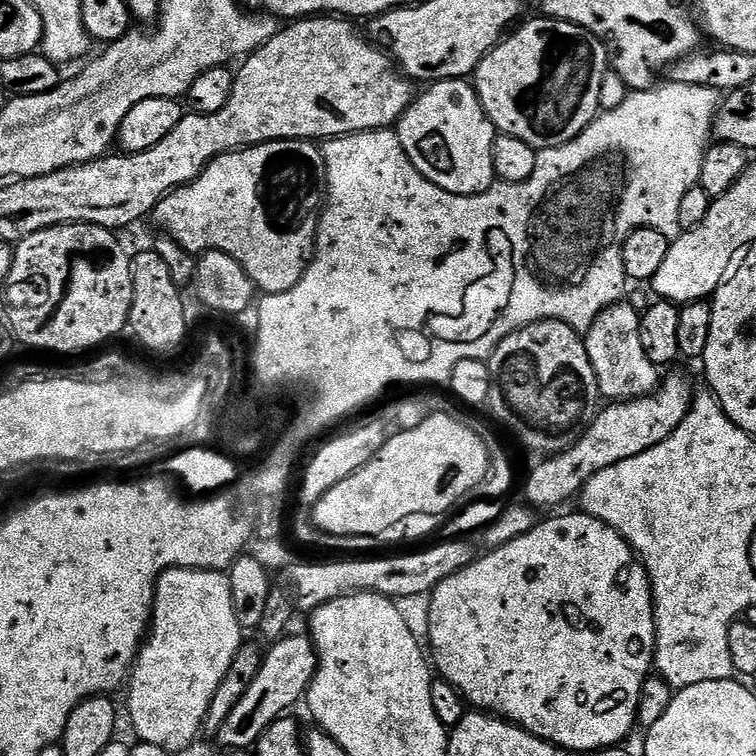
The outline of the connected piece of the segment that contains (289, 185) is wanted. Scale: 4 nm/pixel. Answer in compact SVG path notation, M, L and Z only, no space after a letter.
M271 140L265 144L255 144L253 148L242 148L234 152L227 152L218 158L211 160L202 170L198 179L191 184L185 184L182 188L175 188L173 192L161 200L160 205L154 213L154 221L160 227L159 231L166 234L178 246L193 254L205 252L225 252L230 254L246 270L246 274L256 283L257 289L264 294L282 294L294 286L302 278L302 274L308 269L308 262L314 255L316 247L316 231L320 225L320 213L326 203L326 189L328 179L326 178L326 166L324 165L323 151L310 140Z

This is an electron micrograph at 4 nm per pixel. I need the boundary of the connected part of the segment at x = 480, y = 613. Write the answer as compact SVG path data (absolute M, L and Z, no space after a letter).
M577 510L573 516L556 516L553 520L542 521L537 528L529 527L500 548L477 555L473 564L438 582L430 593L429 634L426 640L428 644L432 643L430 660L435 671L454 685L473 709L517 724L519 728L550 742L556 748L564 748L570 754L599 754L604 748L623 745L632 728L637 727L638 694L642 690L642 682L653 671L656 654L656 611L652 609L652 584L632 547L609 524Z

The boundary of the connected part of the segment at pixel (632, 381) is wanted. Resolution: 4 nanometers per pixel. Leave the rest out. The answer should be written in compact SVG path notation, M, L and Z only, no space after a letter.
M621 302L602 310L584 336L584 345L590 354L590 366L594 366L601 397L608 402L651 396L660 387L662 379L661 369L650 362L650 358L646 358L646 350L642 350L641 313L628 303Z

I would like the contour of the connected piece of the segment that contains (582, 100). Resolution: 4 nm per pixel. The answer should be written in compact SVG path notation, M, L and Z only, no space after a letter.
M535 19L529 24L521 23L484 57L476 67L474 87L476 95L480 97L480 105L492 119L497 133L522 138L522 142L539 150L557 148L570 142L596 119L600 112L598 93L602 87L602 78L610 71L610 61L602 41L584 28L561 20Z

